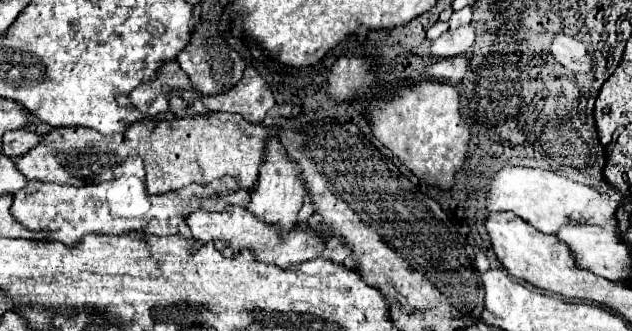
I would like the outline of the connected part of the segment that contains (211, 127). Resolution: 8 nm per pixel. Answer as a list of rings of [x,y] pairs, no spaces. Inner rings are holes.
[[[207,112],[205,116],[159,120],[153,126],[153,146],[147,142],[147,156],[143,156],[147,170],[145,178],[147,191],[150,194],[163,194],[169,190],[179,190],[193,182],[205,186],[211,180],[223,176],[235,176],[241,188],[251,188],[257,182],[259,166],[263,164],[267,138],[269,132],[265,126],[249,124],[247,120],[239,118],[239,114],[229,112]],[[177,124],[179,124],[179,142],[175,138]]]

